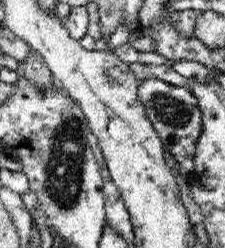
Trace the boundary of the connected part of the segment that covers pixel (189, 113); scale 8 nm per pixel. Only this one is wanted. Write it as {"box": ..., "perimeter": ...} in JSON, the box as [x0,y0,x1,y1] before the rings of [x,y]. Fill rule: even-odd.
{"box":[136,75,203,177],"perimeter":[[[149,75],[145,81],[136,85],[136,98],[139,99],[139,103],[143,103],[149,122],[155,127],[156,134],[163,141],[164,148],[172,156],[179,172],[192,177],[195,144],[199,140],[203,121],[201,121],[198,100],[192,93],[191,87],[171,85]]]}

